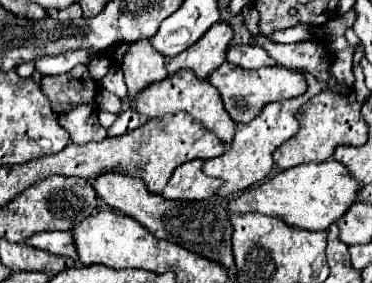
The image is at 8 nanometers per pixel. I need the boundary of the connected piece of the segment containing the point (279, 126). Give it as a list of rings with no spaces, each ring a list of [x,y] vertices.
[[[320,43],[320,49],[322,49],[322,59],[330,65],[328,67],[328,73],[330,73],[330,79],[326,83],[318,81],[312,73],[308,73],[306,69],[294,69],[298,73],[304,75],[306,83],[308,83],[308,91],[296,99],[288,99],[288,101],[272,102],[266,105],[260,115],[256,115],[250,123],[238,123],[236,127],[236,135],[234,135],[234,141],[230,145],[230,149],[226,153],[222,153],[220,157],[214,157],[214,159],[208,159],[204,161],[204,173],[210,175],[210,177],[218,177],[218,179],[224,179],[224,185],[220,189],[218,195],[226,197],[230,193],[236,193],[236,191],[244,191],[246,187],[262,181],[268,177],[268,173],[272,171],[272,151],[276,147],[280,147],[284,141],[288,141],[292,135],[298,133],[298,127],[300,127],[300,121],[296,121],[296,113],[300,111],[300,107],[312,97],[312,95],[318,95],[320,91],[324,89],[332,89],[336,85],[336,77],[332,75],[332,63],[334,63],[334,57],[330,53],[330,49]]]

